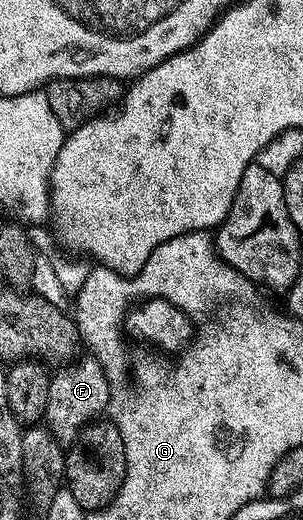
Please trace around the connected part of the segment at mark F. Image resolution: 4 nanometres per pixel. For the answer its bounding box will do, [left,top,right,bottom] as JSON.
[43,357,112,445]

